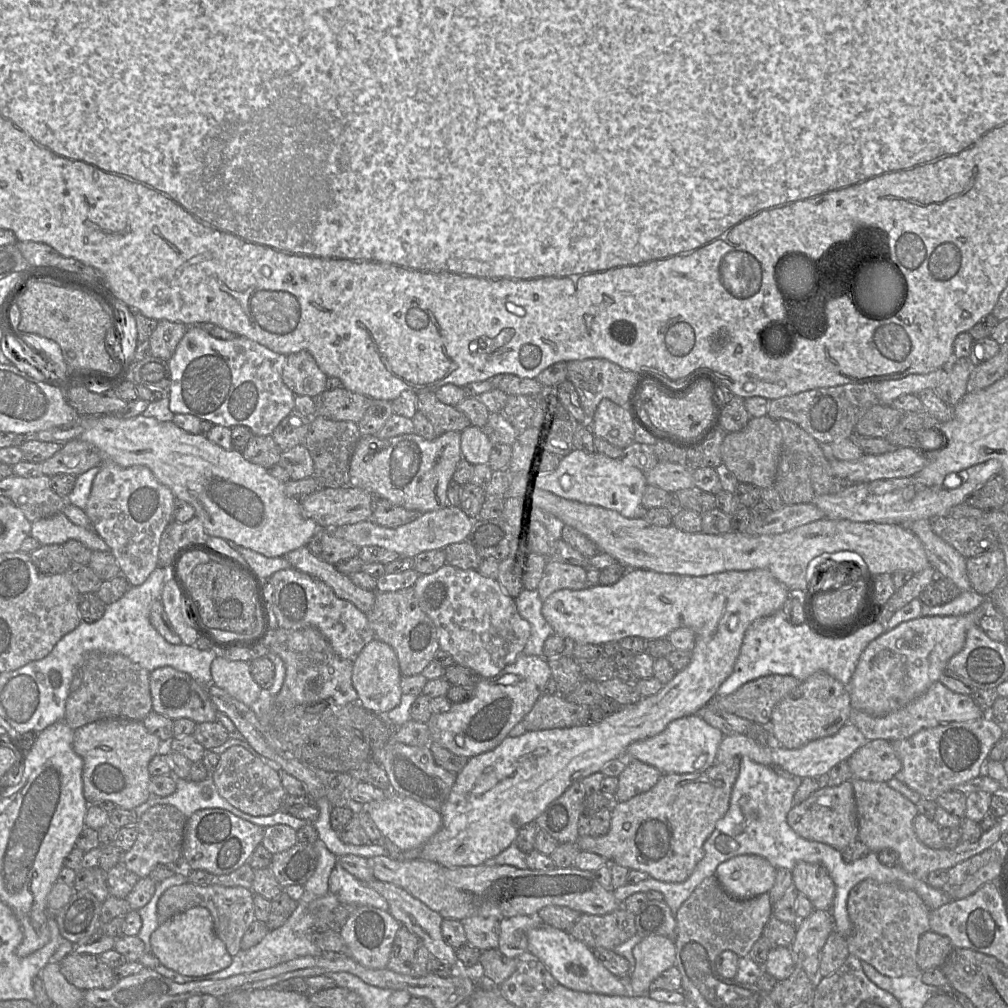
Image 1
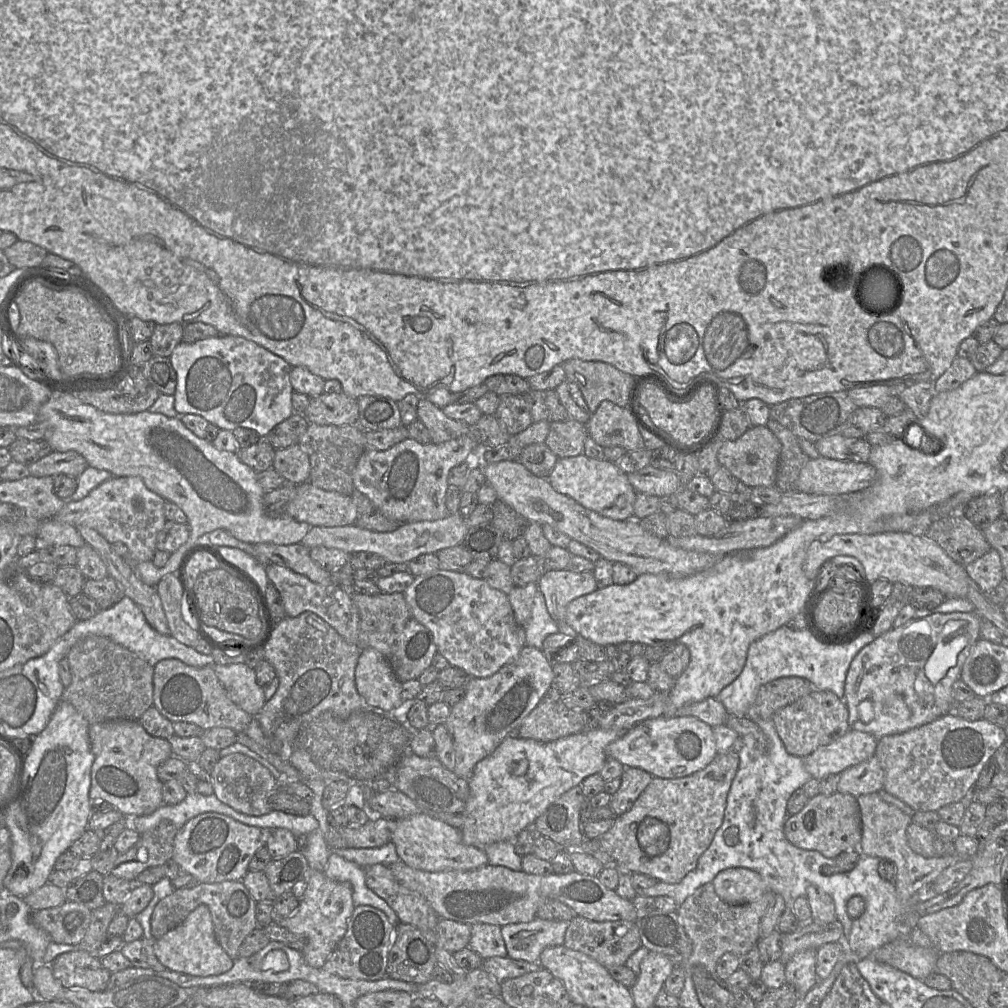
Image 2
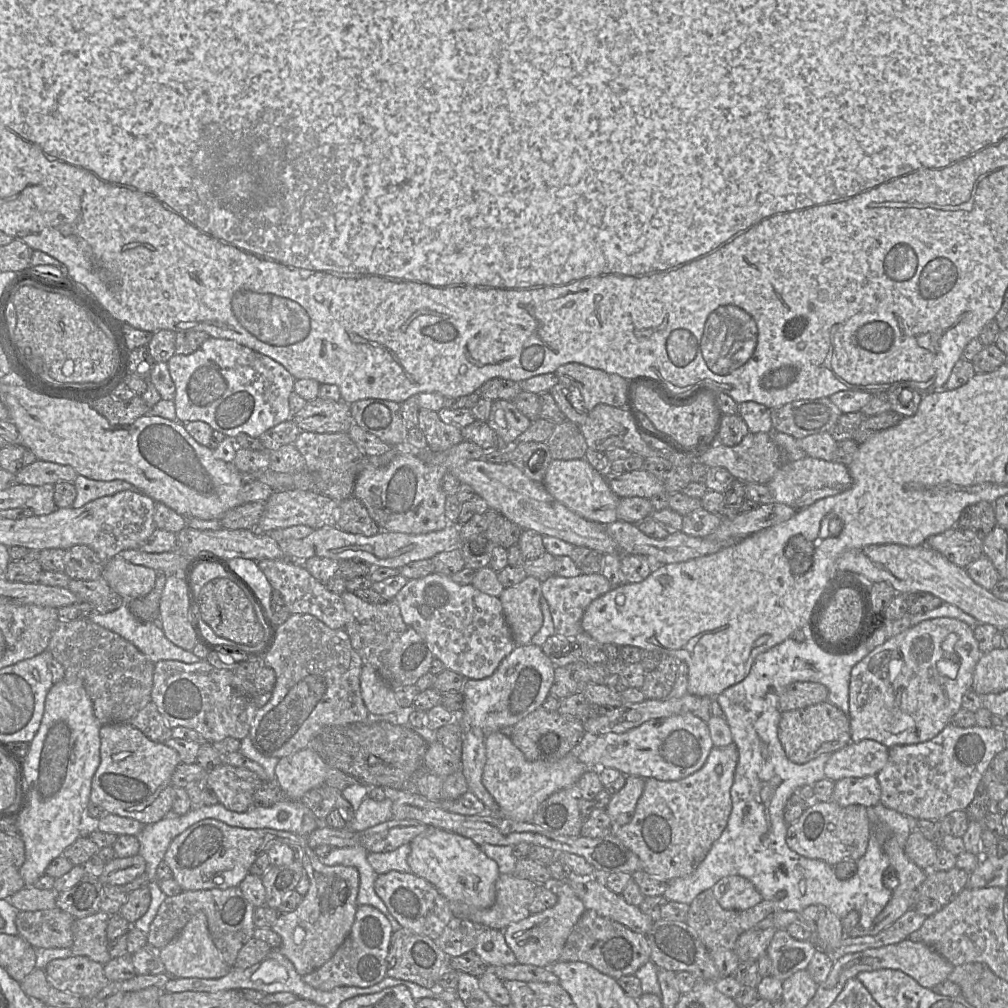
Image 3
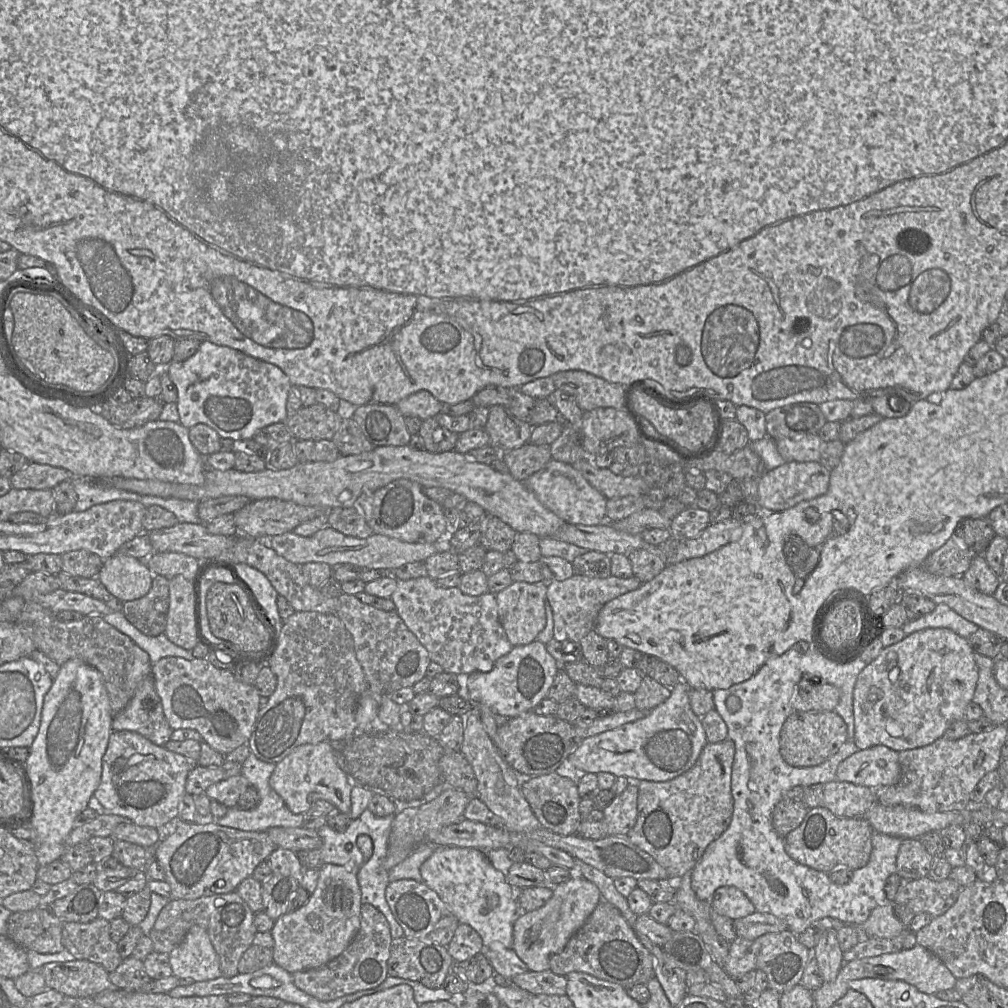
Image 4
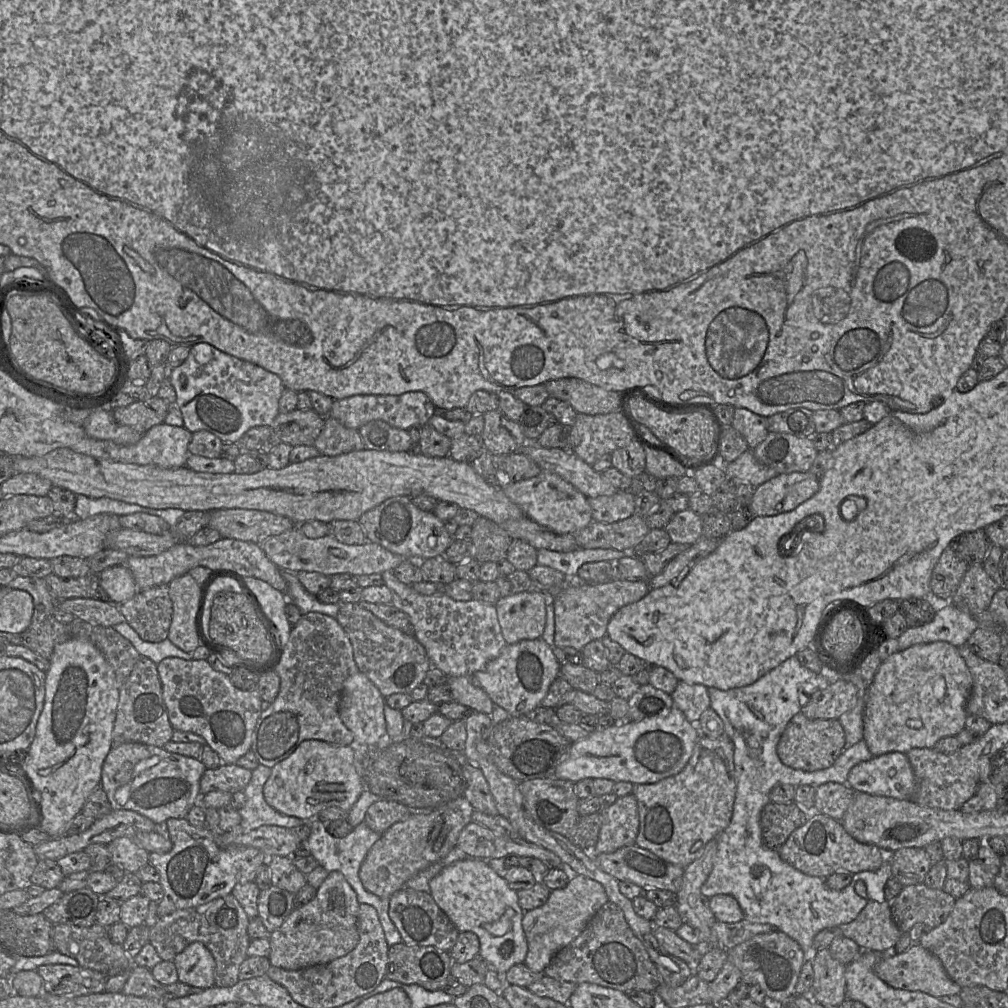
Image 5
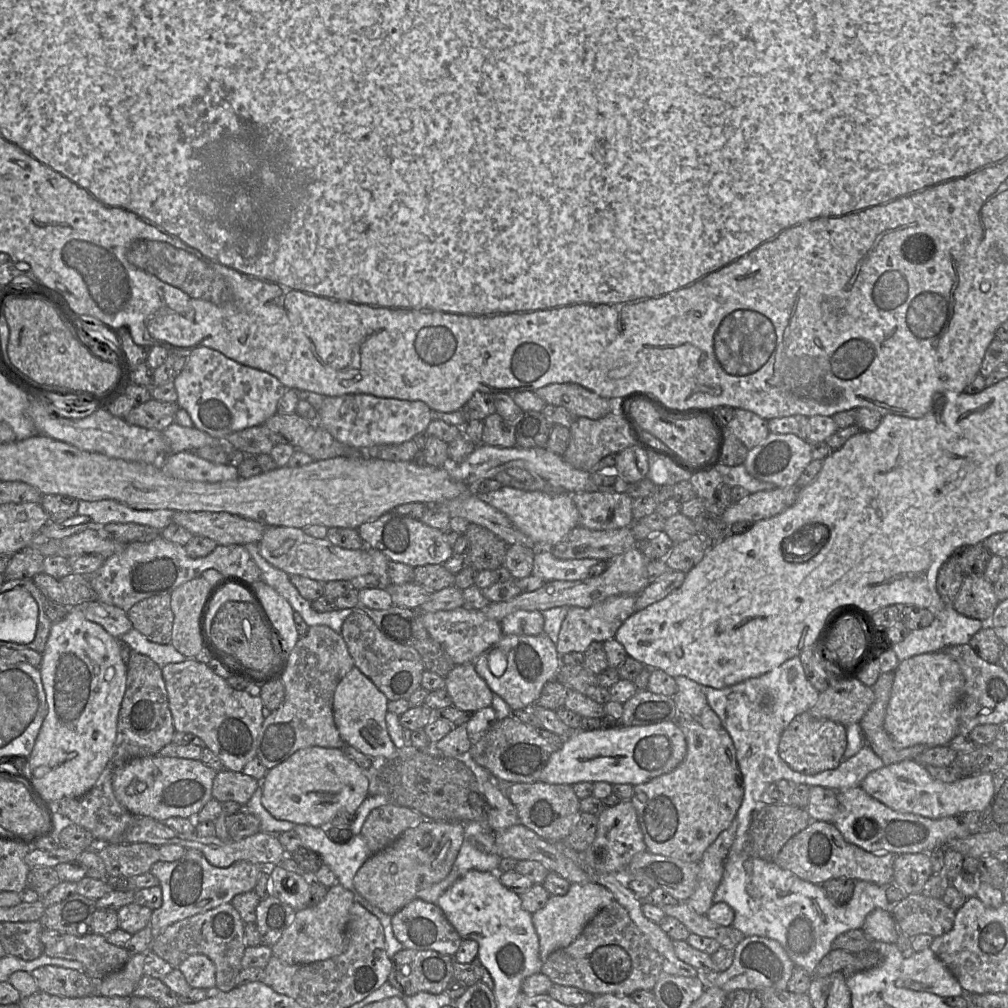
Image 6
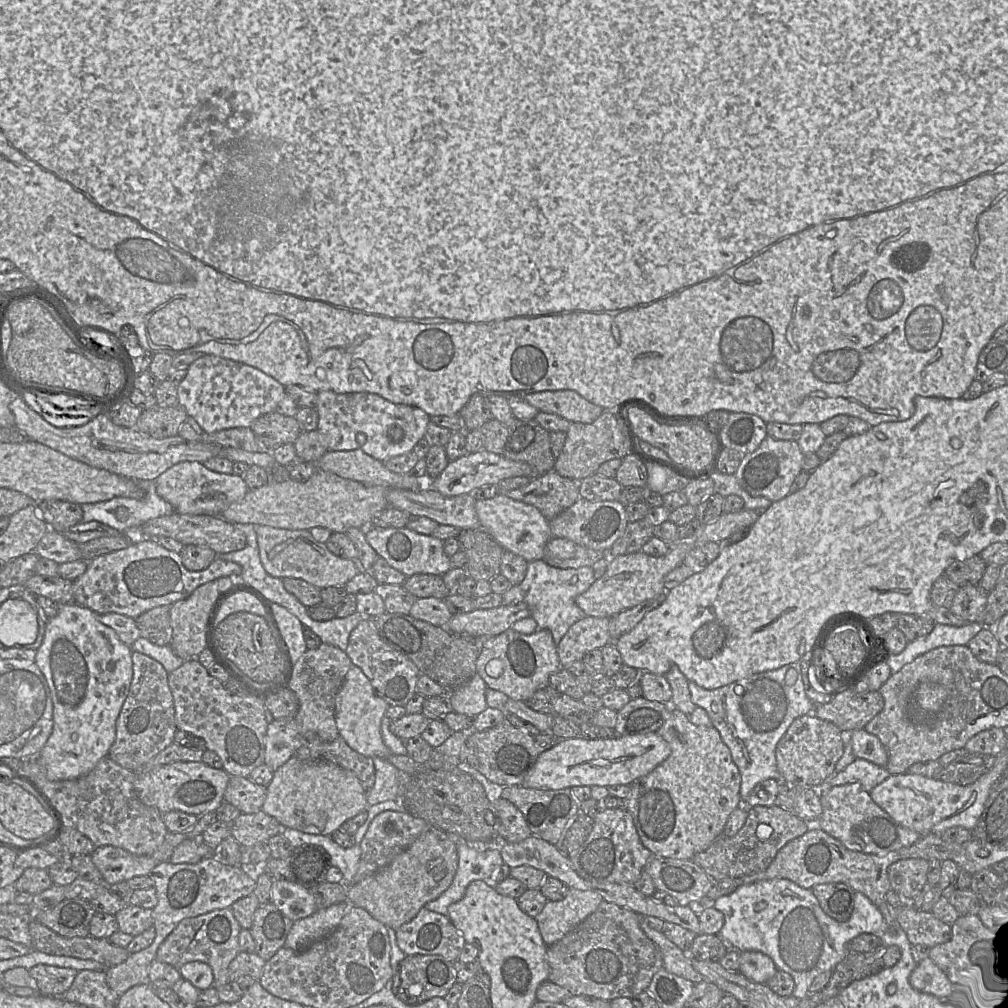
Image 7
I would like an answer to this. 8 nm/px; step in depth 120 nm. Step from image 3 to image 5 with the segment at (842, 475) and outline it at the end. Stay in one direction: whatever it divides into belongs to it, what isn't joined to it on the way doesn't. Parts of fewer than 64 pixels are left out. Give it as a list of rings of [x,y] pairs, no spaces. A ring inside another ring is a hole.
[[[809,471],[779,474],[756,487],[748,509],[754,517],[792,511],[818,492],[819,479]]]

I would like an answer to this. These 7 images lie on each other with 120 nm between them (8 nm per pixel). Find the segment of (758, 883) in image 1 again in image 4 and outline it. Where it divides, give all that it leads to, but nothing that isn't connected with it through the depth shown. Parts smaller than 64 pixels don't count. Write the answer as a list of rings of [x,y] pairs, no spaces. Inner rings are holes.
[[[733,886],[718,888],[709,902],[714,911],[732,920],[747,917],[756,911],[751,900]]]

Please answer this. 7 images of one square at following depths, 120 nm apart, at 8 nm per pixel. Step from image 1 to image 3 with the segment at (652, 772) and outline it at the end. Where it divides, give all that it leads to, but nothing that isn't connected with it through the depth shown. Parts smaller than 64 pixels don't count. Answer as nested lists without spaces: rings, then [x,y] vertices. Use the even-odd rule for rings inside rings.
[[[627,776],[624,787],[611,796],[605,809],[611,819],[613,832],[614,828],[619,828],[631,821],[644,787],[645,780],[643,778]]]

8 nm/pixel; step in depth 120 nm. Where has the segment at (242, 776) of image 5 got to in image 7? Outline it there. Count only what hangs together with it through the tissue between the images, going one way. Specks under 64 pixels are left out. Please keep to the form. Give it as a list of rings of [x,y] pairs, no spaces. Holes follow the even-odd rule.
[[[230,776],[224,792],[224,801],[244,814],[261,811],[266,798],[266,787],[252,782],[248,777]]]

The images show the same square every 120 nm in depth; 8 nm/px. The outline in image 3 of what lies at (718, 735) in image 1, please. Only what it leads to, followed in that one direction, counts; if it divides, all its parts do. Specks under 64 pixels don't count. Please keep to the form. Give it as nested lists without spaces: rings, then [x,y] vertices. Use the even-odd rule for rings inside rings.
[[[693,714],[649,720],[624,733],[589,738],[576,753],[588,769],[614,768],[644,780],[678,781],[703,767],[714,748],[707,723]]]

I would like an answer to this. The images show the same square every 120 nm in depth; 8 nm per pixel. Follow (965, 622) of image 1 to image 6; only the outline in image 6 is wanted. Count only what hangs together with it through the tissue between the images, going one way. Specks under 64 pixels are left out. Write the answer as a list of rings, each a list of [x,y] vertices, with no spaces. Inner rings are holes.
[[[943,651],[924,653],[900,661],[893,674],[884,720],[884,728],[892,740],[904,748],[917,744],[927,748],[949,745],[957,735],[964,687],[958,663]]]

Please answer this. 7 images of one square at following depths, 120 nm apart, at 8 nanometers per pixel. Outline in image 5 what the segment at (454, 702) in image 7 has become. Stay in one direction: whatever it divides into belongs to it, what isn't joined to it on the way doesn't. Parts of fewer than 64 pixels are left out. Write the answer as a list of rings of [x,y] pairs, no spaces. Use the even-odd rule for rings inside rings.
[[[449,677],[447,683],[453,700],[471,708],[475,712],[492,714],[494,703],[482,688],[473,684],[471,677]]]

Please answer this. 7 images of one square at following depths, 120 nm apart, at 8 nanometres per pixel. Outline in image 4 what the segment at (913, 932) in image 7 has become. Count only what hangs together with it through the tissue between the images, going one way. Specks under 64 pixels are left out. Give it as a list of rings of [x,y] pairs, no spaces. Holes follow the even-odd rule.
[[[927,876],[903,881],[892,904],[896,916],[906,927],[919,913],[928,913],[933,918],[944,914],[954,905],[961,889],[959,883],[950,878],[934,881]]]

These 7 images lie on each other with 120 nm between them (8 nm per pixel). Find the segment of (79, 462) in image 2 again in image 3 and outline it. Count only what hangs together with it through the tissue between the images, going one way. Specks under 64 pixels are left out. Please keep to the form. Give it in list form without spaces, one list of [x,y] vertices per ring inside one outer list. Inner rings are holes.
[[[37,459],[23,467],[16,474],[19,484],[41,486],[56,484],[59,481],[74,482],[77,472],[69,465]]]

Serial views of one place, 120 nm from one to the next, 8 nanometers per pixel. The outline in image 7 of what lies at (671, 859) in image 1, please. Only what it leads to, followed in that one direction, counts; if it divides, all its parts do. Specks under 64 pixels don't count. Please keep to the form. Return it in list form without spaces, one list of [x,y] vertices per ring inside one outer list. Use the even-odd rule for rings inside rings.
[[[671,707],[670,717],[657,733],[669,744],[670,755],[651,772],[630,784],[630,794],[625,799],[626,810],[632,816],[642,844],[653,857],[692,860],[723,834],[731,813],[743,805],[741,775],[728,746],[714,726],[697,726],[689,720],[689,715]]]

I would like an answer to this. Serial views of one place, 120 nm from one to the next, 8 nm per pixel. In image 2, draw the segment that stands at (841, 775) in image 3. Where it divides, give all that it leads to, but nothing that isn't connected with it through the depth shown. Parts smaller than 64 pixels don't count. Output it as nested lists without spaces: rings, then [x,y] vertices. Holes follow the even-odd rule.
[[[849,729],[839,739],[822,746],[804,759],[807,772],[817,780],[828,775],[841,774],[875,755],[877,741],[866,732]]]

